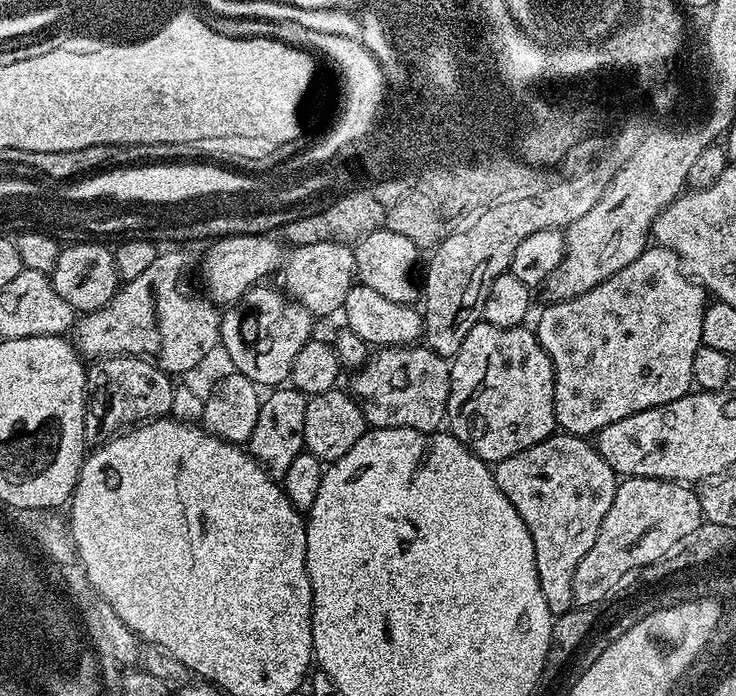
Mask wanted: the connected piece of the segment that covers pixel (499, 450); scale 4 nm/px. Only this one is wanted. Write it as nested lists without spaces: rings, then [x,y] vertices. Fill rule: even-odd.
[[[483,322],[475,324],[462,338],[458,354],[451,357],[450,394],[446,424],[450,435],[458,438],[476,457],[489,466],[518,454],[557,431],[554,414],[554,376],[550,358],[531,327],[503,328]]]

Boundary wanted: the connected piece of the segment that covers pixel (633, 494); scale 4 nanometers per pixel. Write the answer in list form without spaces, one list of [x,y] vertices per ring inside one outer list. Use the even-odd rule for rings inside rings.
[[[630,476],[621,479],[616,486],[616,493],[614,494],[614,502],[610,502],[610,510],[606,510],[606,518],[602,518],[602,530],[598,530],[598,538],[594,538],[594,546],[590,546],[590,550],[586,550],[586,558],[582,558],[582,562],[578,562],[578,570],[574,570],[574,605],[578,608],[591,608],[599,605],[599,600],[604,600],[616,587],[620,584],[620,579],[623,576],[631,577],[637,570],[646,567],[648,564],[652,564],[656,559],[662,558],[662,554],[665,554],[666,550],[670,549],[670,546],[674,545],[674,542],[679,542],[686,534],[693,533],[694,530],[698,530],[698,526],[702,523],[702,517],[700,514],[700,497],[695,491],[692,492],[691,487],[685,486],[683,483],[675,480],[659,480],[658,478],[638,478],[637,476]]]

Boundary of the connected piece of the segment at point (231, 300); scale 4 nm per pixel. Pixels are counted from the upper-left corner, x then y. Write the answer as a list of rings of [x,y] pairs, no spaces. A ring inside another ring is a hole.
[[[222,236],[218,240],[211,241],[207,245],[208,253],[204,256],[204,261],[199,261],[198,272],[200,268],[200,276],[204,279],[203,291],[209,300],[217,306],[235,305],[241,298],[248,293],[251,288],[257,287],[268,275],[279,273],[285,259],[286,252],[282,247],[279,239],[267,236]]]

